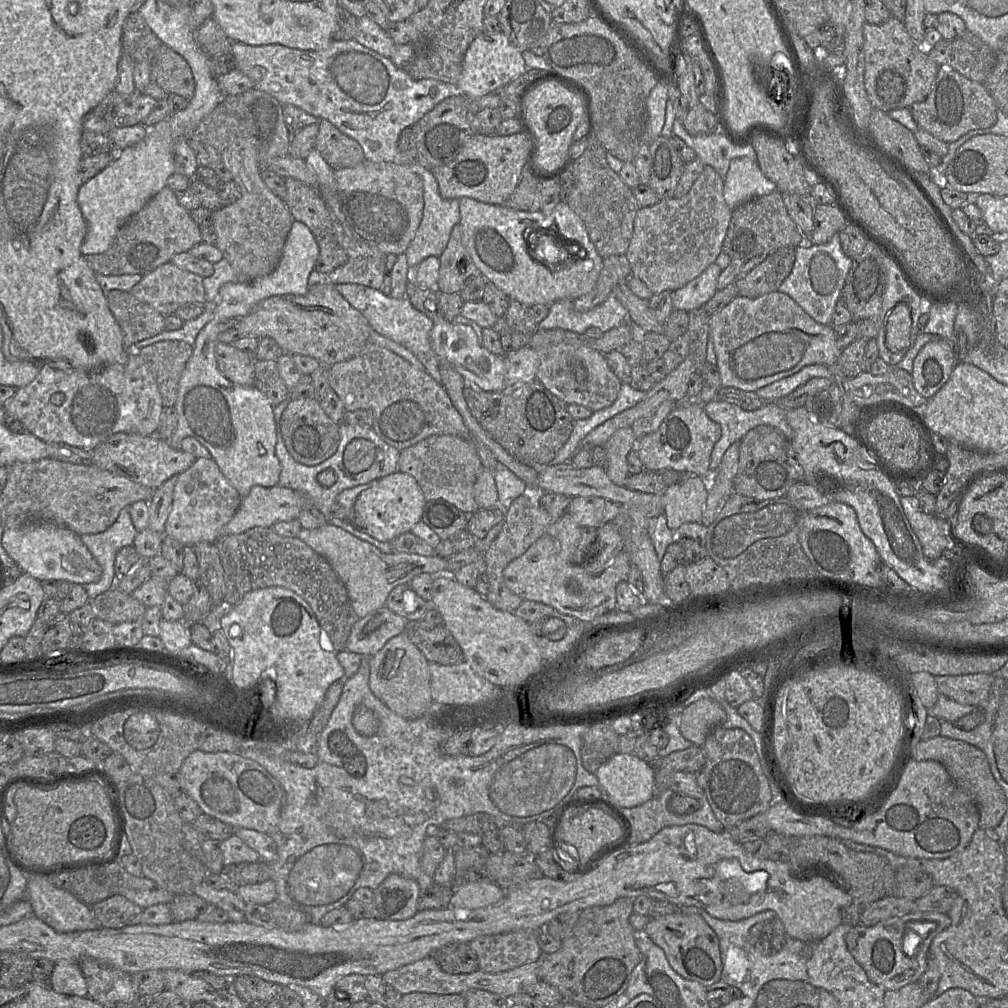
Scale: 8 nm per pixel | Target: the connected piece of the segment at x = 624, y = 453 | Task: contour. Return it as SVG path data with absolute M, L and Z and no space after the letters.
M626 427L617 430L604 445L607 453L606 473L618 486L625 486L630 476L627 456L636 449L637 441L632 428Z

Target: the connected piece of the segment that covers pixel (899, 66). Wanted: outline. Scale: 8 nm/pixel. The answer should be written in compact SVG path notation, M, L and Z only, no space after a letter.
M895 17L878 25L864 23L864 87L874 109L890 112L899 108L910 108L912 104L921 102L931 91L939 65L928 55L925 45L918 45L907 32L904 23Z

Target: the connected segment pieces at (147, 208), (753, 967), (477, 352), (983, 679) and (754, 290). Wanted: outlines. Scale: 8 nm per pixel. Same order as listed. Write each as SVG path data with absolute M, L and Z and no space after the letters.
M165 186L154 195L146 205L132 215L119 229L111 247L100 254L88 254L84 258L97 273L102 275L124 275L140 274L145 275L157 267L170 262L171 258L179 253L188 252L192 247L202 242L201 228L194 222L190 212L183 208L175 195L175 192Z
M698 908L697 915L704 919L719 939L723 964L721 980L740 989L744 996L756 1000L761 987L772 980L808 981L807 960L803 956L806 942L787 936L786 945L781 951L771 956L762 954L759 936L764 925L777 918L774 911L762 911L739 921L714 918L702 908Z
M443 319L434 322L431 331L432 348L441 364L449 364L465 379L468 385L489 392L501 392L506 389L506 364L504 356L491 353L480 344L474 330L461 323Z
M987 673L935 676L940 694L960 704L973 706L985 702L994 680L995 675Z
M781 247L770 253L764 261L736 280L738 295L757 298L778 291L790 274L795 261L795 248Z

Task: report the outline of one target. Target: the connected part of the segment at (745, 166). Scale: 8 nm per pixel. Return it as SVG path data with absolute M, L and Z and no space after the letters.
M748 157L731 160L723 183L723 196L731 210L777 189L776 185L763 174L758 162Z

